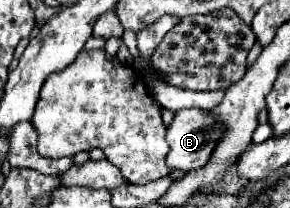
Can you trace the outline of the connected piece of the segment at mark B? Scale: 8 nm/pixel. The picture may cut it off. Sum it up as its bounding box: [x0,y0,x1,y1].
[167,109,215,171]

